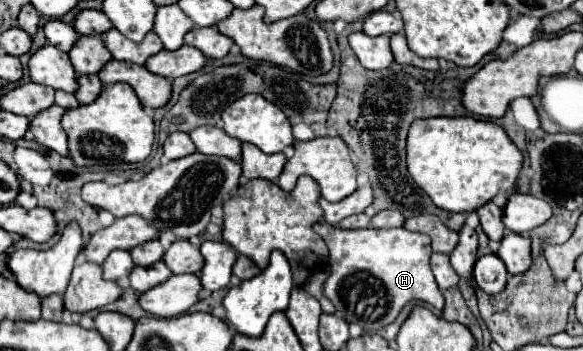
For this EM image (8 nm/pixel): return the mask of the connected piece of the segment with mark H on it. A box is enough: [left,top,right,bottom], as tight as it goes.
[315,223,445,333]

